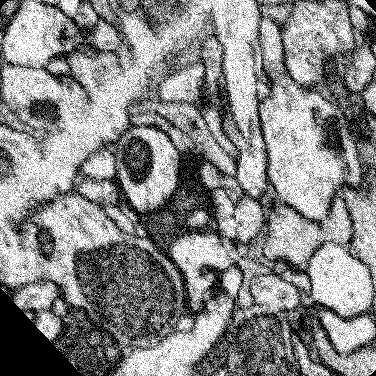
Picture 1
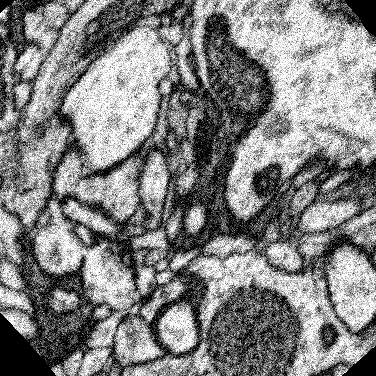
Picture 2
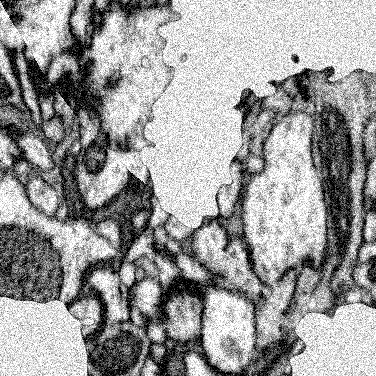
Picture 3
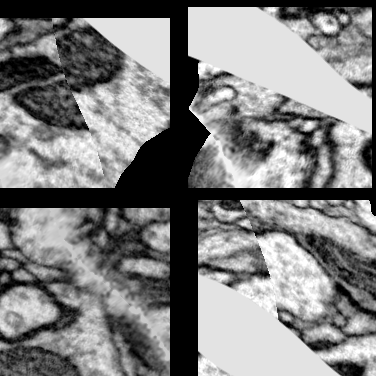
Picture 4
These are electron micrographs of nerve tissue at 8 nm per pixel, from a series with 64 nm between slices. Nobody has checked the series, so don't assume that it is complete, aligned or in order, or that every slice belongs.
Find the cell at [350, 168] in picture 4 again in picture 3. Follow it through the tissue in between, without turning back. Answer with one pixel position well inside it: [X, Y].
[231, 271]

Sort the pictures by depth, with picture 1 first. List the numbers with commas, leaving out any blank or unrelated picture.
1, 3, 2, 4

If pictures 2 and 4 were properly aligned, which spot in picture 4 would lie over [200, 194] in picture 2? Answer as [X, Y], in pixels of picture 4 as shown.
[151, 283]

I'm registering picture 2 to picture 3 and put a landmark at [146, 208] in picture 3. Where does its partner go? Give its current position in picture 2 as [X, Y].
[191, 204]

